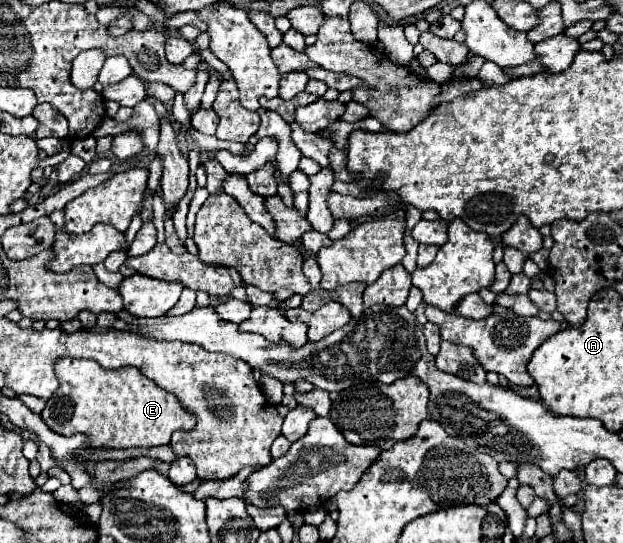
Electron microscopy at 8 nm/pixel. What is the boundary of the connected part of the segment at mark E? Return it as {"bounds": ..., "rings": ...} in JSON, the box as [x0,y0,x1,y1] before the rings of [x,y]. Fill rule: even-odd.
{"bounds":[42,357,196,449],"rings":[[[64,357],[56,363],[56,375],[60,379],[60,387],[50,401],[46,401],[46,407],[42,411],[44,423],[58,435],[86,435],[88,447],[92,449],[126,449],[126,447],[158,447],[168,445],[170,437],[176,429],[194,429],[196,419],[186,409],[182,409],[180,401],[156,387],[142,371],[136,367],[124,367],[124,369],[102,369],[98,363],[90,359],[70,359]]]}

